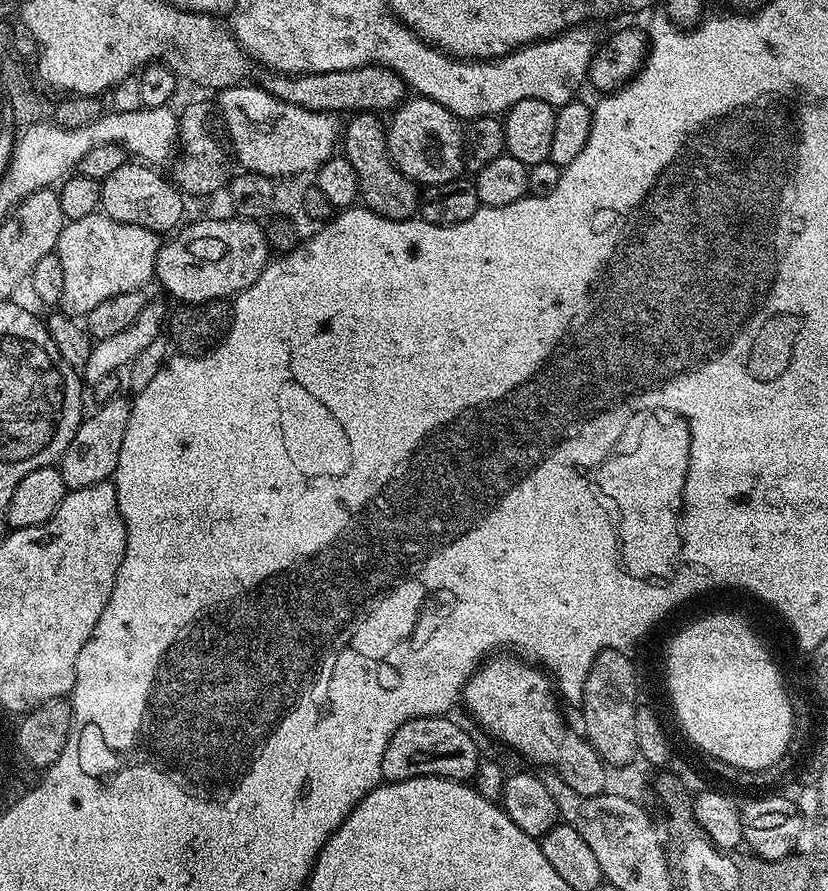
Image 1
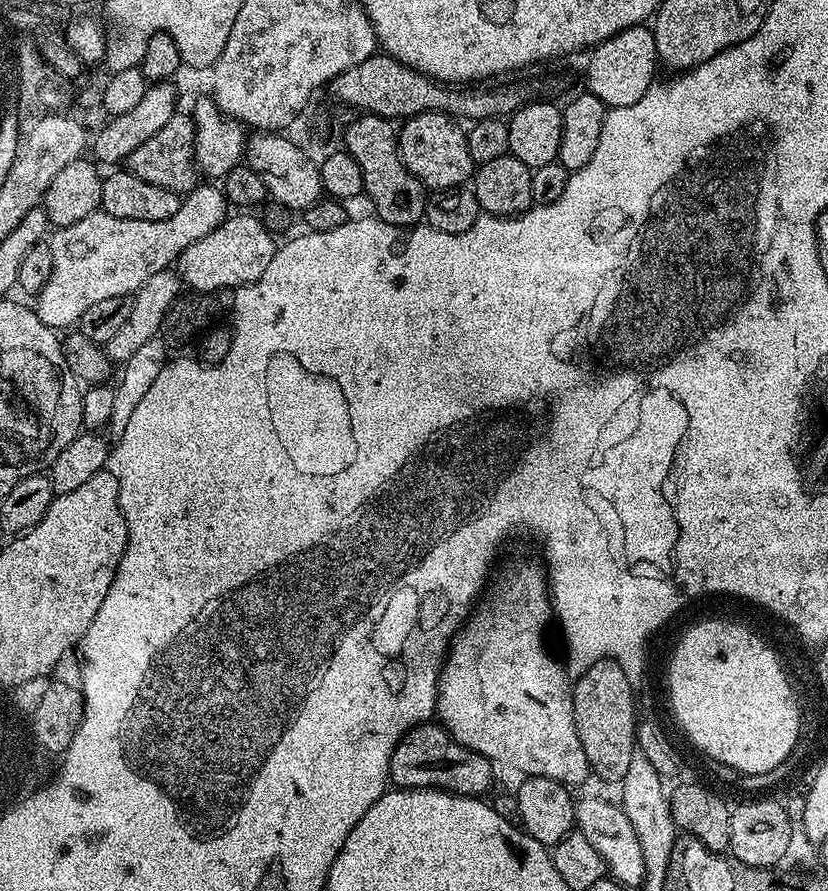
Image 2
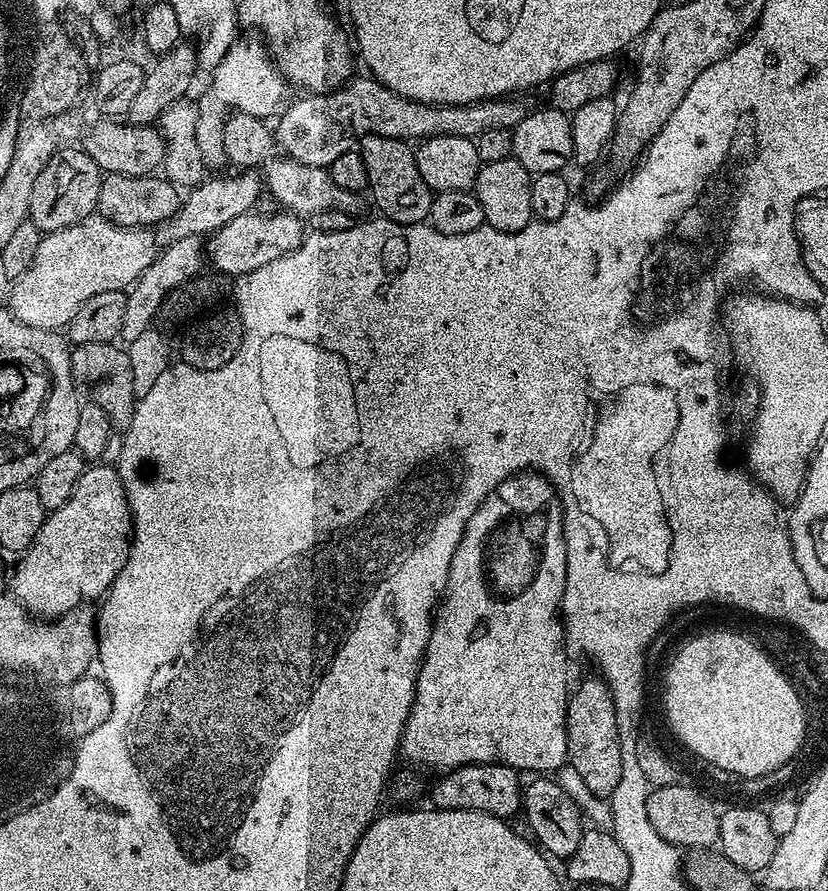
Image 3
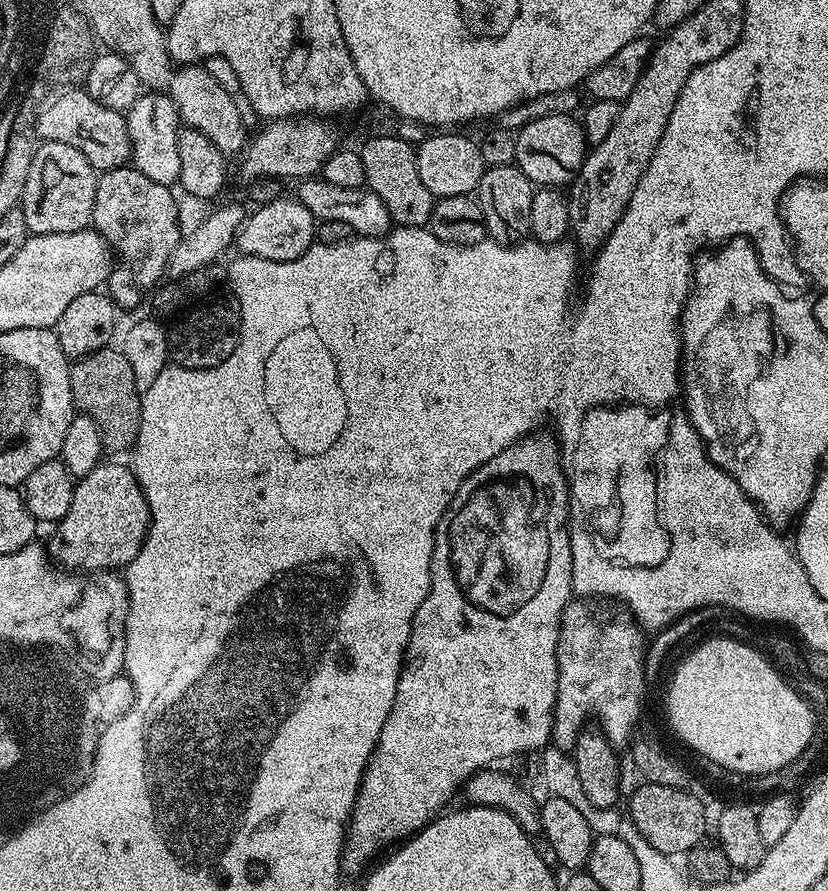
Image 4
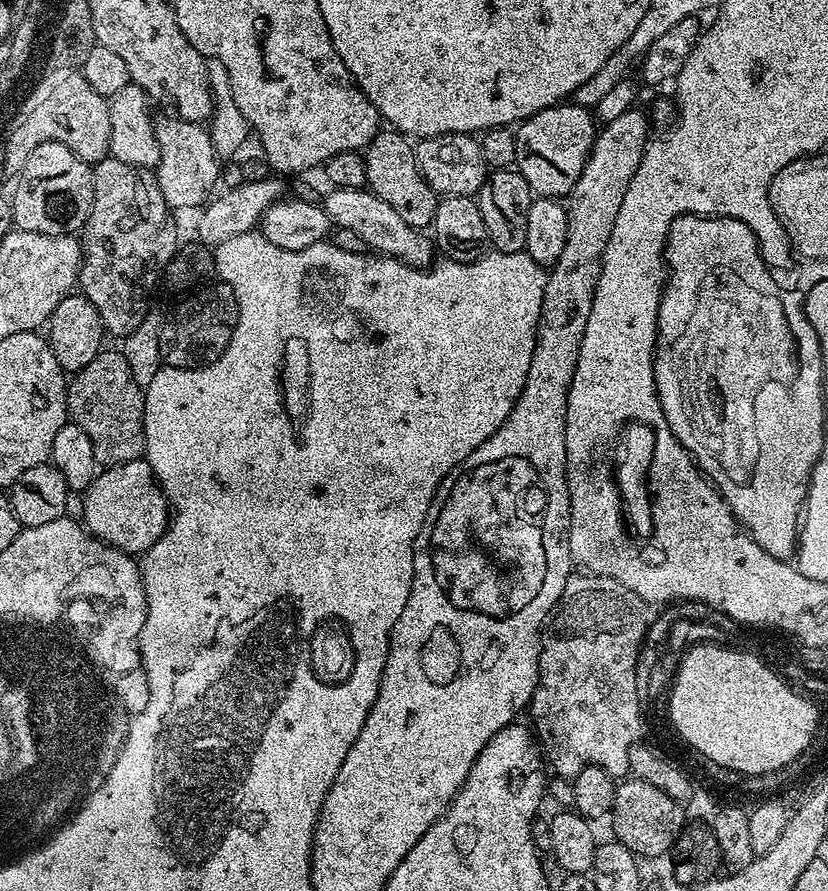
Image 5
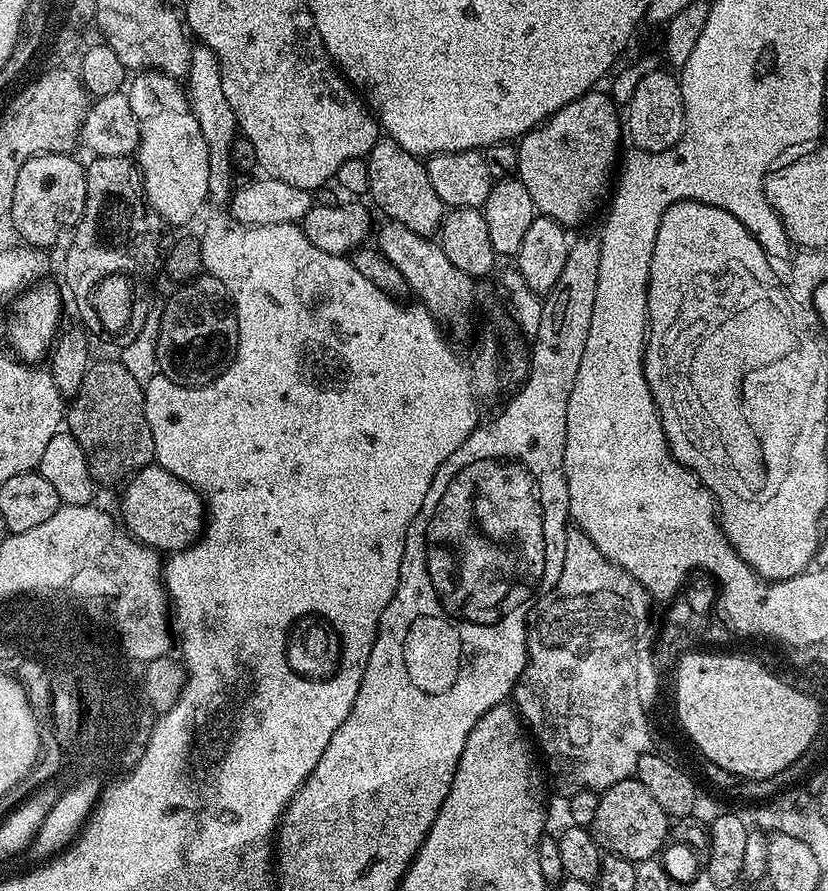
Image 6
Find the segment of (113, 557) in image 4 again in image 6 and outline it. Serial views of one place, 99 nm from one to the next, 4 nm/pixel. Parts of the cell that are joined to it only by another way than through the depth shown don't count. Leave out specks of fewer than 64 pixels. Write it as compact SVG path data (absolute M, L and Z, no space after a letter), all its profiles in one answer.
M153 462L138 468L128 477L123 488L118 511L123 527L157 553L181 552L200 539L206 527L204 497L172 474L167 466Z

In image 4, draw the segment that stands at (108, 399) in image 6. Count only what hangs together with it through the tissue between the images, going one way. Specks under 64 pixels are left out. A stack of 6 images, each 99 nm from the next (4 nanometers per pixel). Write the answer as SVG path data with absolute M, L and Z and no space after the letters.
M109 346L98 350L89 356L79 357L70 368L70 390L72 391L73 405L83 415L94 418L98 422L98 430L102 434L102 442L109 453L127 453L133 447L138 438L138 426L140 425L140 397L142 395L134 382L134 370L130 370L130 362L124 356L123 351Z

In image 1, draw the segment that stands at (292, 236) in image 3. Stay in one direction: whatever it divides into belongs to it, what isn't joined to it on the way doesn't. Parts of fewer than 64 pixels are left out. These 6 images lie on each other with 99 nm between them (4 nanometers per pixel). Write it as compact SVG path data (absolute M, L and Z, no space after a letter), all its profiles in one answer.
M229 217L183 225L161 245L153 275L178 302L227 299L255 287L270 259L267 231L257 221Z

